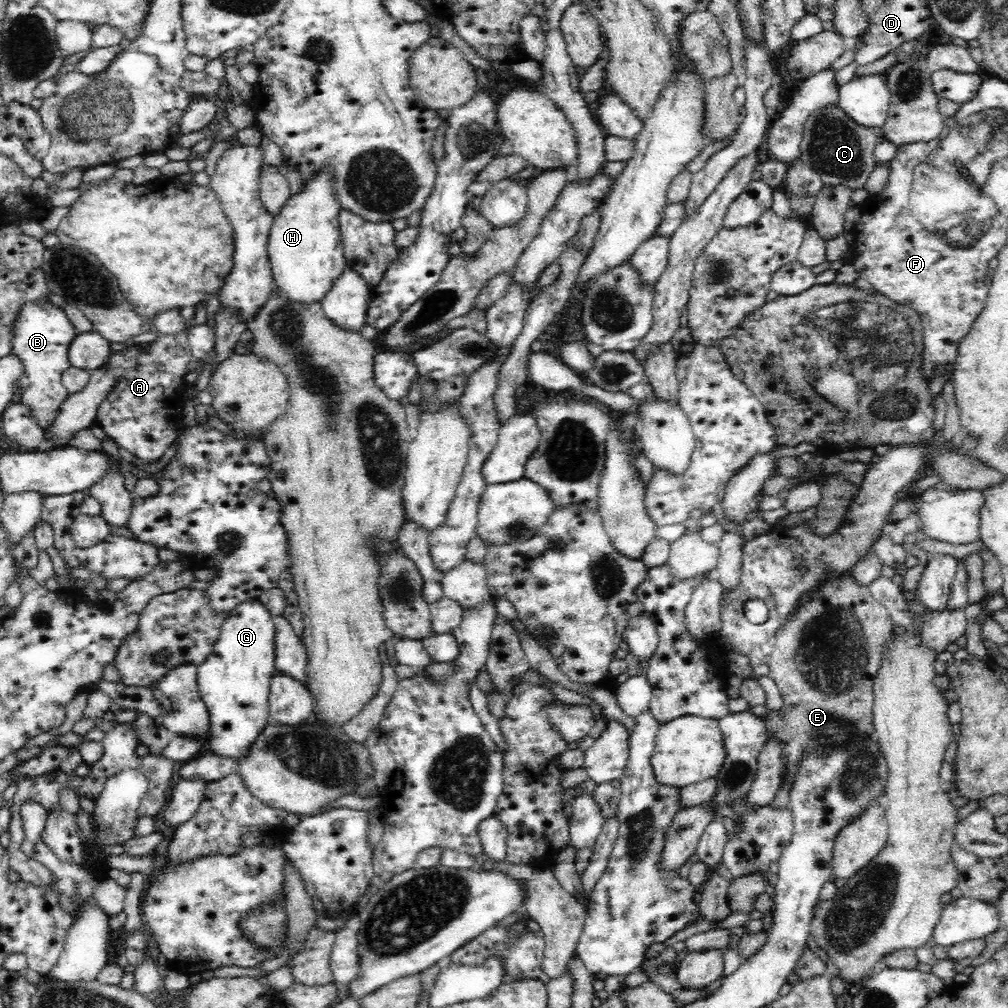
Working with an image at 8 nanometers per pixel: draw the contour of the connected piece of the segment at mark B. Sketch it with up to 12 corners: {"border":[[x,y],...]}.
{"border":[[50,301],[20,308],[14,388],[42,430],[69,395],[62,373],[77,336]]}

